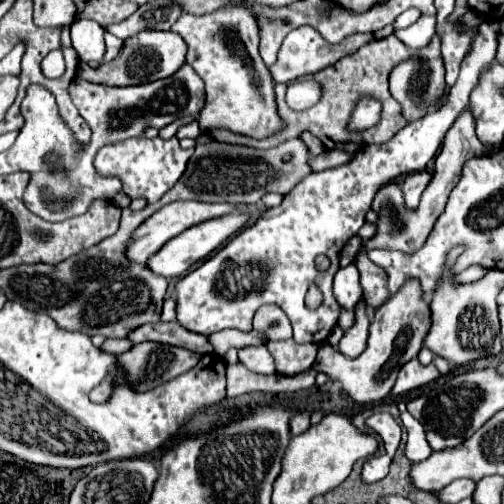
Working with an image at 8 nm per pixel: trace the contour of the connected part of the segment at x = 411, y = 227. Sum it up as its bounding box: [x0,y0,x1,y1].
[363,110,492,254]

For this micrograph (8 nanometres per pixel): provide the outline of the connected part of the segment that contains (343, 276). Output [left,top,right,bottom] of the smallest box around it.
[334,264,364,312]

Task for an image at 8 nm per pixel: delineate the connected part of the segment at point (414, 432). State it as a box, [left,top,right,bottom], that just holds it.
[402,412,432,462]

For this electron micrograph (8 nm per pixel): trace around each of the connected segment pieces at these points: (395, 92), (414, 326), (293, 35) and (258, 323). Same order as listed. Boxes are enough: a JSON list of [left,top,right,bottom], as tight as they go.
[[390,36,446,124],[316,278,432,404],[270,26,374,82],[254,304,292,340]]

